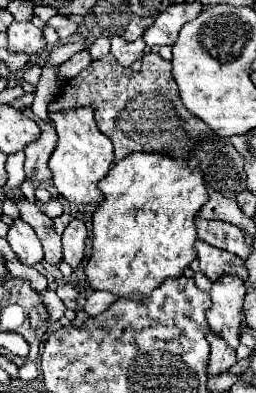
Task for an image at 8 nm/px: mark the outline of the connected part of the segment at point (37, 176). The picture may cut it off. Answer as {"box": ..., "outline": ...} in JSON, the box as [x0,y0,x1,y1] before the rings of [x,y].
{"box":[23,107,57,183],"outline":[[[25,107],[23,113],[27,117],[31,117],[41,127],[39,139],[35,139],[33,143],[29,143],[29,147],[25,147],[25,173],[27,173],[27,179],[31,179],[35,183],[49,183],[51,181],[51,171],[47,167],[47,159],[49,159],[51,151],[55,149],[55,143],[57,143],[55,127],[51,123],[39,119],[31,111],[31,107]]]}

